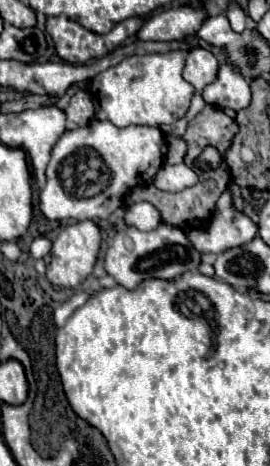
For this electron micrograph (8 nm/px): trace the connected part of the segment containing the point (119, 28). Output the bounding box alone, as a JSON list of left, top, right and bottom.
[47,17,143,65]

